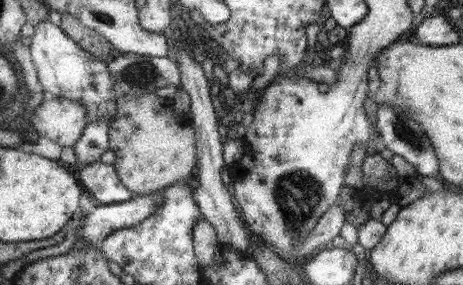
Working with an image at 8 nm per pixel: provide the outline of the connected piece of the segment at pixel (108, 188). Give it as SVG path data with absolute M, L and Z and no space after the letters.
M93 161L78 170L79 180L99 204L122 203L141 194L134 194L119 180L113 164Z

